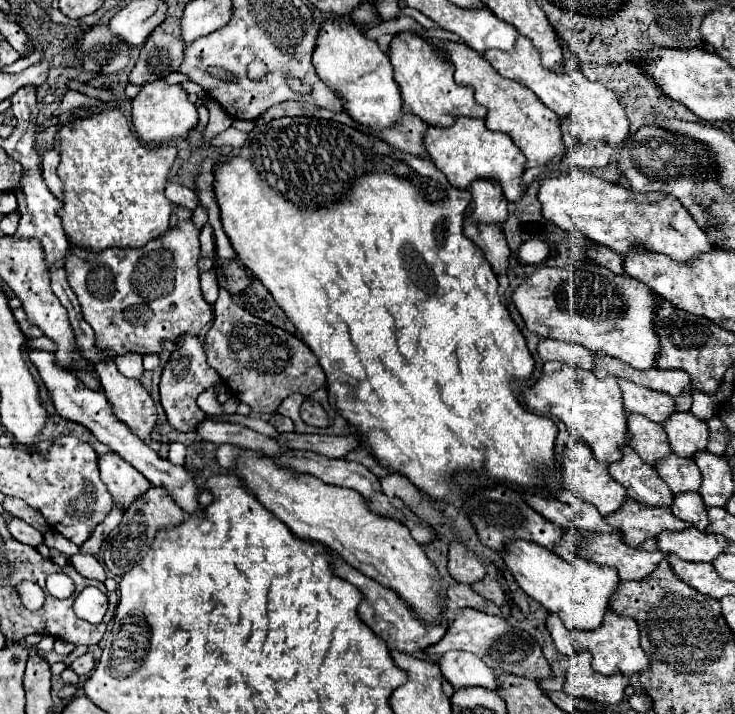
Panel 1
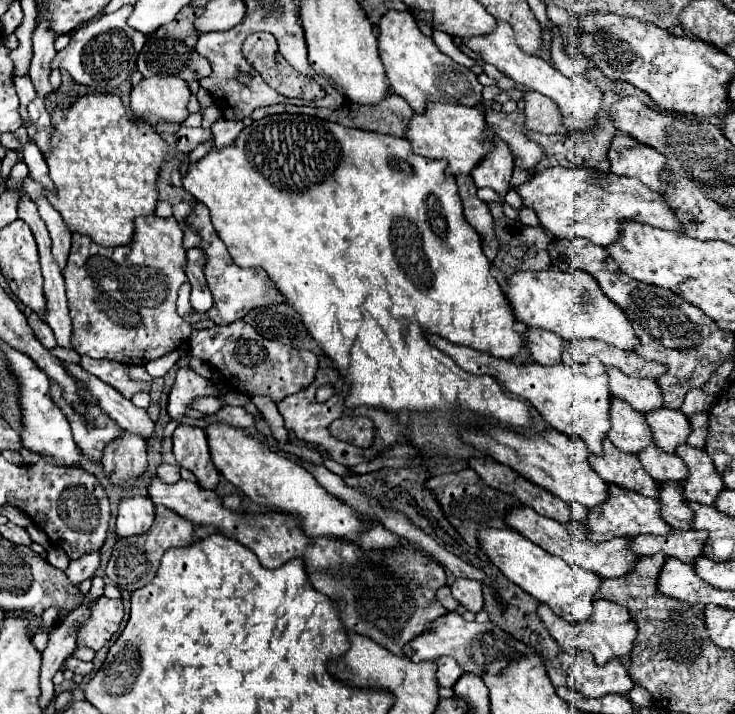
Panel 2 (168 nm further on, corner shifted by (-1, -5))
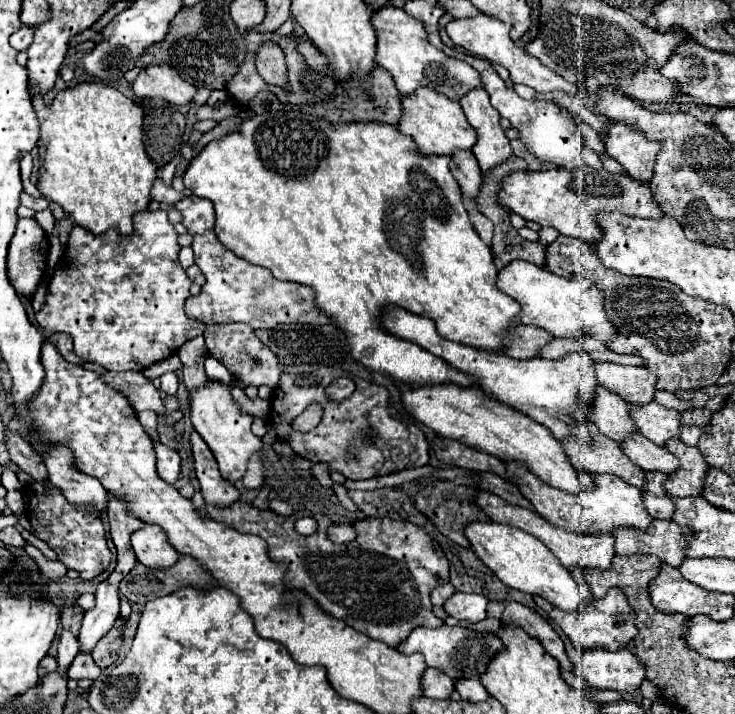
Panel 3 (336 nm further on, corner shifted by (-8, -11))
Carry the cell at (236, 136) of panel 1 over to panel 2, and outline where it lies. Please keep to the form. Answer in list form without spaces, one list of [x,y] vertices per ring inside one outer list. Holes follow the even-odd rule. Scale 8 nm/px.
[[[180,128],[178,130],[178,140],[176,140],[176,150],[186,154],[192,152],[200,142],[212,138],[212,132],[206,128]]]

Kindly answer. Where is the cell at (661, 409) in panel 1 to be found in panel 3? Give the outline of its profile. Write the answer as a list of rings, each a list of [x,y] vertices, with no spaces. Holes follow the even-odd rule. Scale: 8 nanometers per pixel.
[[[597,362],[595,374],[601,386],[619,394],[627,404],[649,404],[657,392],[657,376],[647,368]]]

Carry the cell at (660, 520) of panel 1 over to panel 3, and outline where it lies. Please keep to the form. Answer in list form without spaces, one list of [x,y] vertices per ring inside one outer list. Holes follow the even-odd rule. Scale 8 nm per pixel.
[[[507,462],[507,470],[513,472],[515,480],[521,484],[521,494],[535,506],[537,514],[545,518],[549,524],[557,528],[565,528],[569,532],[577,534],[599,534],[599,532],[613,532],[617,528],[637,528],[647,530],[653,518],[649,512],[645,512],[643,496],[639,488],[629,486],[615,474],[599,474],[595,478],[595,492],[581,492],[581,494],[569,494],[557,488],[547,486],[537,476],[529,474],[527,468],[521,468],[517,462]]]

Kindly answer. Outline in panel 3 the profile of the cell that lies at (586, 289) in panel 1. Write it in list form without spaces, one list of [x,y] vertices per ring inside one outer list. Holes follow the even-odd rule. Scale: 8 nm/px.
[[[517,260],[505,266],[497,276],[497,286],[521,304],[519,320],[523,324],[539,326],[557,338],[581,338],[593,336],[601,342],[615,338],[615,326],[605,316],[601,290],[589,280],[565,280],[555,276],[547,268],[537,268],[529,262]]]

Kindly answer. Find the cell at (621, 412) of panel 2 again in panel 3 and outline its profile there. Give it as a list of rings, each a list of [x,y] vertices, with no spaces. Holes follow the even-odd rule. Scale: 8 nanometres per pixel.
[[[603,386],[597,388],[597,394],[593,400],[591,422],[601,430],[601,434],[605,434],[607,438],[619,444],[627,436],[637,432],[637,426],[633,426],[633,418],[629,416],[627,402]]]

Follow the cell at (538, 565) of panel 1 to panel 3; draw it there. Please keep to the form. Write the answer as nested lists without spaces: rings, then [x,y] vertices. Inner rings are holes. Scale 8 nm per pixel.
[[[471,522],[465,528],[465,536],[469,536],[475,554],[495,572],[495,576],[503,584],[533,596],[539,594],[565,612],[577,612],[579,608],[589,604],[591,592],[587,584],[579,582],[573,572],[557,560],[557,556],[547,552],[547,548],[543,548],[543,544],[527,532],[497,522]]]

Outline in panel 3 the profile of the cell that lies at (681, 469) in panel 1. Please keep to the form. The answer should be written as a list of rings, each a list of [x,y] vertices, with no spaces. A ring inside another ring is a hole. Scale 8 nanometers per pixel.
[[[643,434],[629,436],[621,444],[621,448],[629,456],[629,460],[643,468],[645,472],[665,472],[671,476],[679,468],[679,460],[669,450],[653,444]]]

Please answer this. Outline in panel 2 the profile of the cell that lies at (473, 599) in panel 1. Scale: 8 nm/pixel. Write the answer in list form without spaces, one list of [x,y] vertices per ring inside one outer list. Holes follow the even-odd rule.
[[[442,586],[438,592],[436,592],[436,598],[440,600],[440,604],[442,606],[446,606],[448,610],[456,610],[456,606],[458,606],[458,602],[454,602],[454,598],[452,598],[452,594],[450,594],[450,588],[448,586]]]

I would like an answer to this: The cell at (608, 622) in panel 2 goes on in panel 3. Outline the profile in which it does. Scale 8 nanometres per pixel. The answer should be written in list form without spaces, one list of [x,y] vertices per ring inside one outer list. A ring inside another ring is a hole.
[[[611,588],[609,596],[605,596],[601,600],[593,600],[589,606],[581,608],[579,612],[561,612],[559,608],[549,604],[541,596],[535,596],[535,604],[539,608],[543,608],[549,614],[549,618],[573,640],[573,644],[579,652],[587,652],[593,648],[615,652],[619,648],[625,648],[637,636],[635,610],[629,606],[625,594],[619,588]]]

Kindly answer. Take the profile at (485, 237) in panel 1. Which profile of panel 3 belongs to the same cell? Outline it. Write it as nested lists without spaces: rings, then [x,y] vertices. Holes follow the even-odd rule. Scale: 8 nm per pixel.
[[[457,152],[457,154],[453,154],[451,172],[459,182],[463,196],[477,202],[479,188],[481,188],[481,182],[483,182],[483,174],[481,174],[481,170],[477,166],[477,160],[475,160],[473,152]]]

